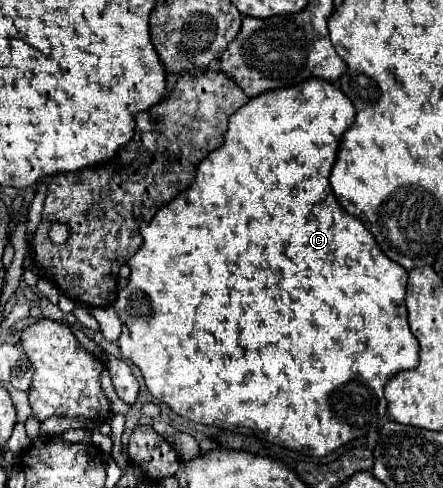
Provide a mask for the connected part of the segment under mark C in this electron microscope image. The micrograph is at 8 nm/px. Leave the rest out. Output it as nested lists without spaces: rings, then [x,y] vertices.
[[[309,78],[299,86],[279,88],[249,98],[249,102],[229,118],[223,146],[197,164],[193,182],[171,202],[161,206],[153,220],[139,230],[143,244],[127,262],[131,268],[129,284],[125,294],[117,294],[113,302],[113,308],[119,310],[125,324],[117,344],[123,358],[139,366],[149,392],[179,416],[231,432],[253,433],[264,442],[291,450],[309,446],[317,456],[325,456],[345,442],[365,436],[367,430],[379,428],[387,414],[387,400],[383,396],[385,382],[399,370],[411,370],[419,364],[419,344],[405,320],[407,272],[381,252],[373,234],[359,218],[347,214],[343,206],[339,206],[329,186],[329,174],[341,134],[353,124],[353,118],[355,108],[351,100],[323,78]]]

